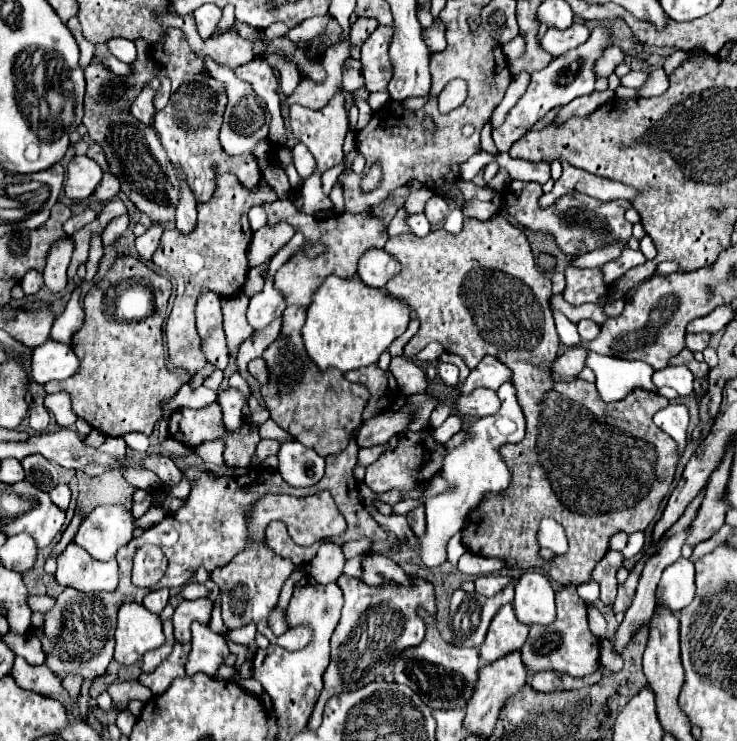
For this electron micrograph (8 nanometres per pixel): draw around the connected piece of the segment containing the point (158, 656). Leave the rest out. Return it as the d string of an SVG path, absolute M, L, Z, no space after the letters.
M170 620L164 622L164 636L166 636L166 642L162 644L162 648L150 650L150 652L146 652L146 654L142 656L142 672L144 672L144 674L152 672L152 670L162 662L162 658L166 658L166 656L170 654L172 646L174 646L174 642L176 642L176 640L174 640L174 634L172 634L172 624L170 624Z

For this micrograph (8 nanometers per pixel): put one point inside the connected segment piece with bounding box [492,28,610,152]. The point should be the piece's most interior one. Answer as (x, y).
(565, 78)

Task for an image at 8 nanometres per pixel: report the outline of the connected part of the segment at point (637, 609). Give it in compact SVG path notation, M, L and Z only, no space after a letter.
M688 530L672 536L668 542L664 542L664 546L660 548L660 552L656 556L652 556L642 572L636 596L632 600L632 606L626 610L626 616L622 620L622 624L616 630L616 636L612 638L612 650L614 654L622 654L622 650L626 648L626 644L630 642L630 638L650 622L654 606L656 606L656 586L660 580L660 574L666 566L670 566L670 562L676 562L680 558L680 548L684 546L688 536Z

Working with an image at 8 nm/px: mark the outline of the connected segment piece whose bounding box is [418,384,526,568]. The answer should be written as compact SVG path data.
M502 384L496 394L502 402L498 414L484 416L484 418L472 422L472 426L466 428L466 440L460 446L446 452L444 464L442 464L442 470L438 472L438 476L442 476L448 482L448 490L444 490L442 494L428 498L424 502L426 532L424 532L424 536L418 538L418 552L420 552L420 560L426 568L436 568L442 562L446 562L448 538L452 538L454 534L458 534L462 530L468 512L474 510L486 494L502 492L510 486L510 470L502 462L502 456L498 450L502 444L518 444L524 438L526 420L524 420L522 408L518 406L516 390L512 384Z

